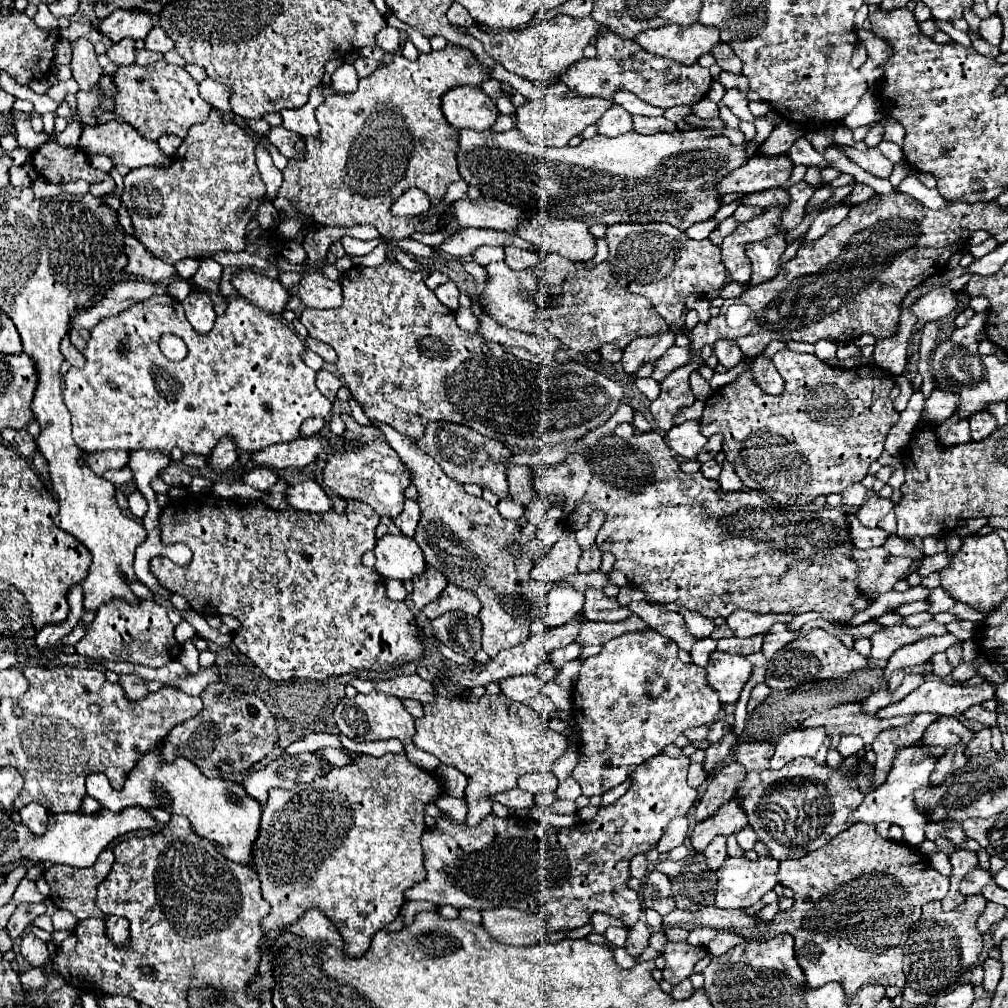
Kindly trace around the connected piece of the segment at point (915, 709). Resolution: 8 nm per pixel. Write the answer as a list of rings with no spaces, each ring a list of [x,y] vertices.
[[[926,681],[902,701],[884,707],[878,711],[878,717],[896,717],[896,715],[914,715],[914,713],[942,713],[942,715],[960,715],[970,705],[984,703],[996,697],[996,685],[982,683],[966,687],[960,683],[948,685],[944,681]]]

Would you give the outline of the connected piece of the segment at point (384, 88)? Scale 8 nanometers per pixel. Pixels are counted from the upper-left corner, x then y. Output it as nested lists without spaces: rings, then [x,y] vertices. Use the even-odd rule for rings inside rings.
[[[448,43],[442,51],[430,51],[428,55],[420,53],[416,61],[410,61],[404,55],[394,55],[390,63],[384,63],[370,77],[360,79],[360,85],[354,93],[336,95],[328,85],[324,89],[326,99],[316,109],[316,119],[322,127],[322,137],[308,137],[306,159],[292,159],[288,163],[288,167],[284,169],[280,197],[288,197],[298,211],[302,211],[306,217],[310,217],[310,221],[318,225],[352,227],[370,223],[378,229],[382,237],[388,239],[404,239],[410,237],[414,231],[438,231],[438,217],[434,217],[432,221],[418,221],[416,217],[394,217],[390,213],[390,207],[410,187],[418,187],[428,193],[432,203],[436,205],[438,201],[442,201],[448,185],[460,179],[456,165],[458,131],[454,131],[442,115],[442,95],[460,85],[480,87],[490,77],[490,69],[482,67],[482,63],[478,63],[470,49]]]

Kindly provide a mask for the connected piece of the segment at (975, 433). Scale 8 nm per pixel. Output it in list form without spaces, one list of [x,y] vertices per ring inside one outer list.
[[[980,411],[978,415],[974,415],[974,419],[970,419],[970,429],[972,429],[972,439],[982,441],[996,429],[996,419],[988,411]]]

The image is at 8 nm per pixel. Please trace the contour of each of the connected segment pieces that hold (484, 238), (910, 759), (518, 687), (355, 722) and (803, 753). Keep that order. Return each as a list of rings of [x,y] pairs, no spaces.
[[[460,229],[458,235],[454,235],[454,243],[452,237],[448,241],[444,241],[440,245],[440,249],[444,253],[454,253],[454,255],[462,255],[468,257],[472,255],[480,245],[514,245],[514,247],[522,247],[528,251],[538,251],[532,243],[520,239],[514,233],[506,233],[506,231],[494,231],[494,229]]]
[[[918,741],[918,743],[902,749],[894,759],[894,767],[892,767],[886,783],[882,787],[870,791],[864,797],[864,803],[854,813],[856,821],[866,821],[866,823],[874,823],[874,825],[880,821],[886,821],[886,823],[900,825],[904,829],[904,843],[908,843],[912,847],[918,847],[924,841],[924,827],[926,827],[926,817],[918,815],[918,811],[914,811],[914,791],[928,785],[930,773],[934,771],[936,761],[938,761],[938,757],[930,755],[924,747],[926,747],[926,743]]]
[[[520,675],[520,677],[508,677],[500,681],[502,693],[518,703],[528,705],[534,709],[542,719],[550,719],[558,707],[546,697],[544,693],[544,681],[540,681],[536,675]]]
[[[368,693],[368,695],[356,695],[356,697],[344,697],[338,701],[334,709],[334,719],[342,735],[354,739],[354,741],[382,741],[382,739],[400,739],[406,747],[406,755],[412,759],[412,763],[418,763],[418,767],[434,771],[440,761],[432,757],[430,753],[418,749],[412,743],[412,735],[416,731],[414,717],[404,709],[402,701],[398,697],[390,697],[386,693]]]
[[[796,727],[784,733],[776,743],[776,753],[770,759],[772,769],[784,767],[798,757],[814,757],[826,739],[824,727]]]

